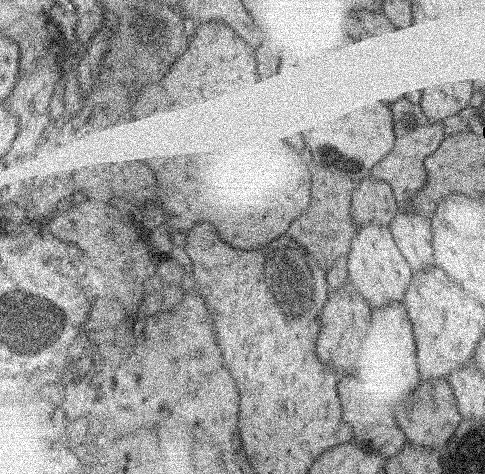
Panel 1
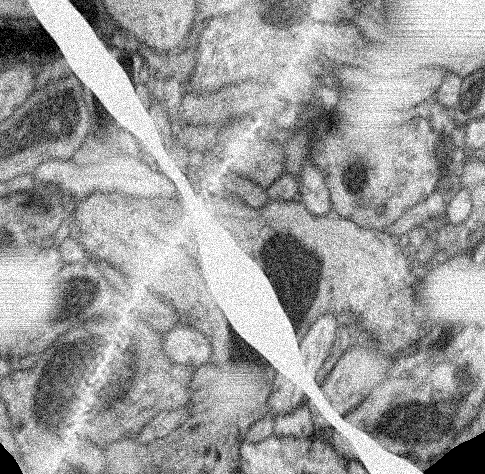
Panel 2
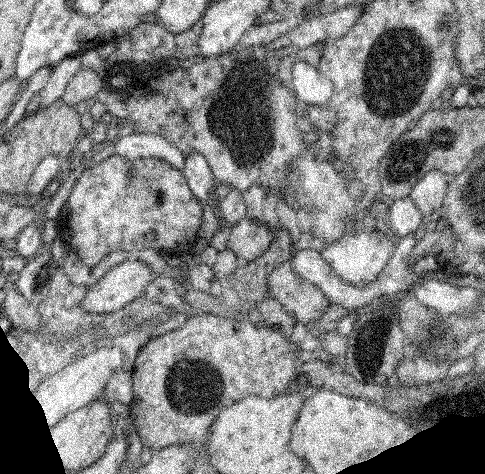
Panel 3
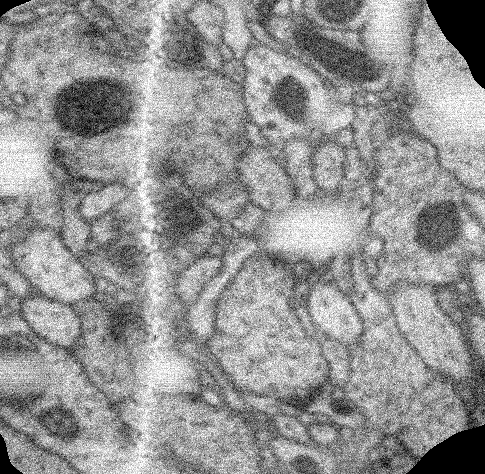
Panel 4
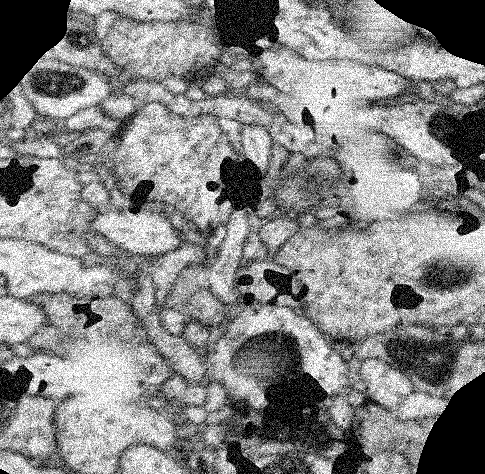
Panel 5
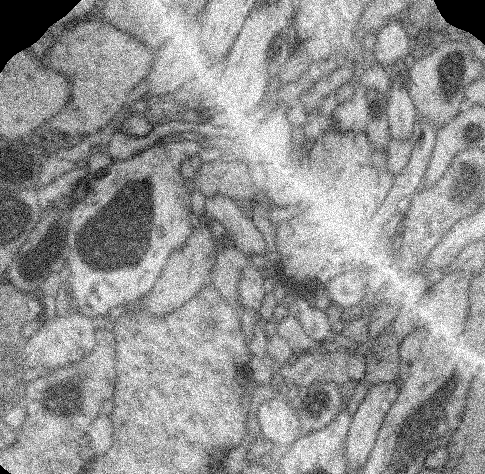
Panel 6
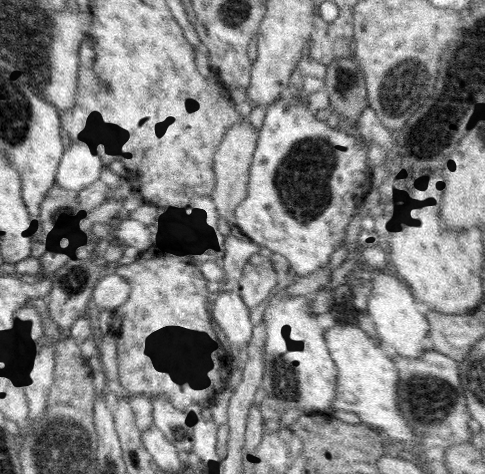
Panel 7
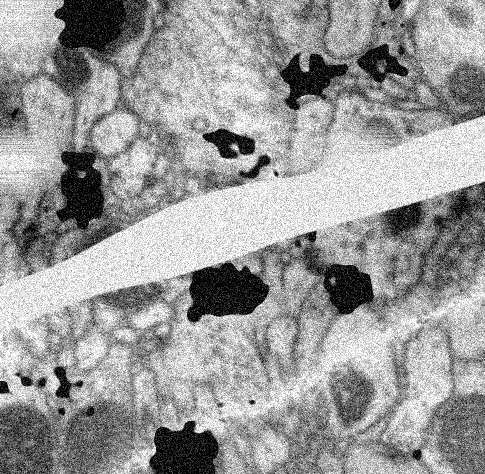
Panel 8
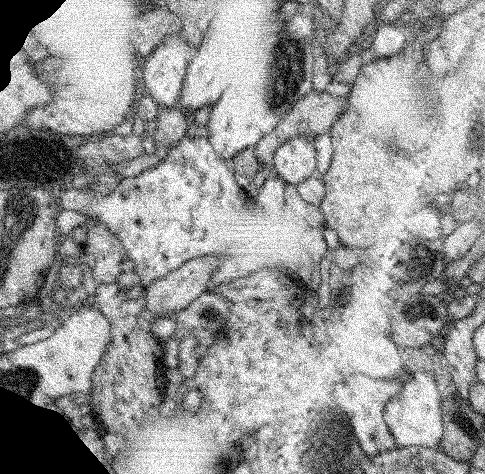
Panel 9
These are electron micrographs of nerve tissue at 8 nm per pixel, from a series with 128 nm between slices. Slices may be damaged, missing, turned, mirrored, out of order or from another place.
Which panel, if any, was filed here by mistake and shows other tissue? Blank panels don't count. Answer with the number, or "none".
1

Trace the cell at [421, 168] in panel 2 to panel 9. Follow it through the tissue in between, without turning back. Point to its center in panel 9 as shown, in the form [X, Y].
[372, 191]

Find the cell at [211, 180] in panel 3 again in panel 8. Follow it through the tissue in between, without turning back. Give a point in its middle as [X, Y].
[148, 317]

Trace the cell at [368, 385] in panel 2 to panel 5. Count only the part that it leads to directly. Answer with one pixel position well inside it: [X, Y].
[363, 82]

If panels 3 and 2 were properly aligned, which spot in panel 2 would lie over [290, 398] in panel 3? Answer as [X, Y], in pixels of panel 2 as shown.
[191, 31]

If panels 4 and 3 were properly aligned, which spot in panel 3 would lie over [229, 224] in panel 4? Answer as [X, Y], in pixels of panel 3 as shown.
[234, 188]

